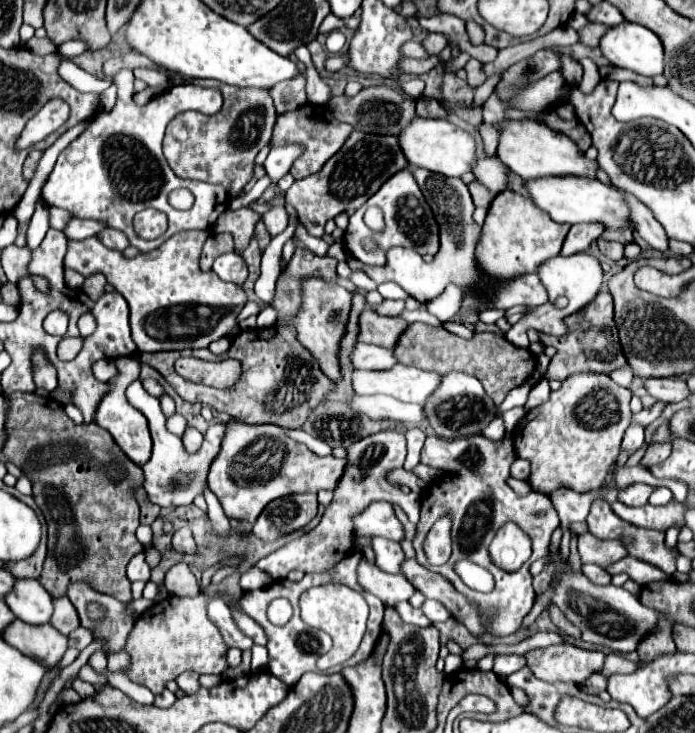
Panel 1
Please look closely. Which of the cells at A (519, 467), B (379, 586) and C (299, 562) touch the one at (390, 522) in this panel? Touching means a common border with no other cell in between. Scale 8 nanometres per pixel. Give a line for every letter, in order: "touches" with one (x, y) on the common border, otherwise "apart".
A: apart
B: apart
C: touches (367, 508)

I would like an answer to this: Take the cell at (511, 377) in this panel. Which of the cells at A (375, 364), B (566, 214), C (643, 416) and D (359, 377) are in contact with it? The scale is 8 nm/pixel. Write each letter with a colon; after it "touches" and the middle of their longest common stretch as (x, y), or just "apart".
A: touches (396, 356)
B: apart
C: apart
D: touches (421, 368)

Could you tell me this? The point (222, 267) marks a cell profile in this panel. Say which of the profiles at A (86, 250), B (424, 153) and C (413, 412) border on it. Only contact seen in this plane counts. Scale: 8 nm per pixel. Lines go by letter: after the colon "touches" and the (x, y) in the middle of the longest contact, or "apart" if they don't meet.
A: touches (225, 280)
B: apart
C: apart

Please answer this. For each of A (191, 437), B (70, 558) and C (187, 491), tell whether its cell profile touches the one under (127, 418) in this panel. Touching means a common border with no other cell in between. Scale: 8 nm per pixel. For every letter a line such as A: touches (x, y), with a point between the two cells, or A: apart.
A: apart
B: touches (117, 444)
C: touches (144, 416)

